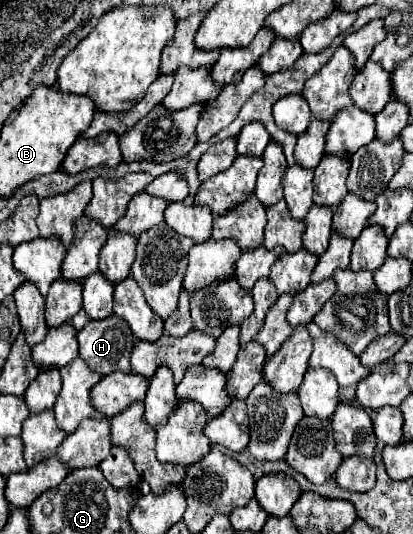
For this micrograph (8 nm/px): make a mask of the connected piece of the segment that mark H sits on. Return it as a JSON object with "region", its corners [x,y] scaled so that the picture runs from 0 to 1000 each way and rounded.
{"region":[[[269,590],[249,601],[215,601],[191,624],[191,669],[240,702],[278,695],[317,699],[312,661],[322,654],[322,624],[312,609]]]}

